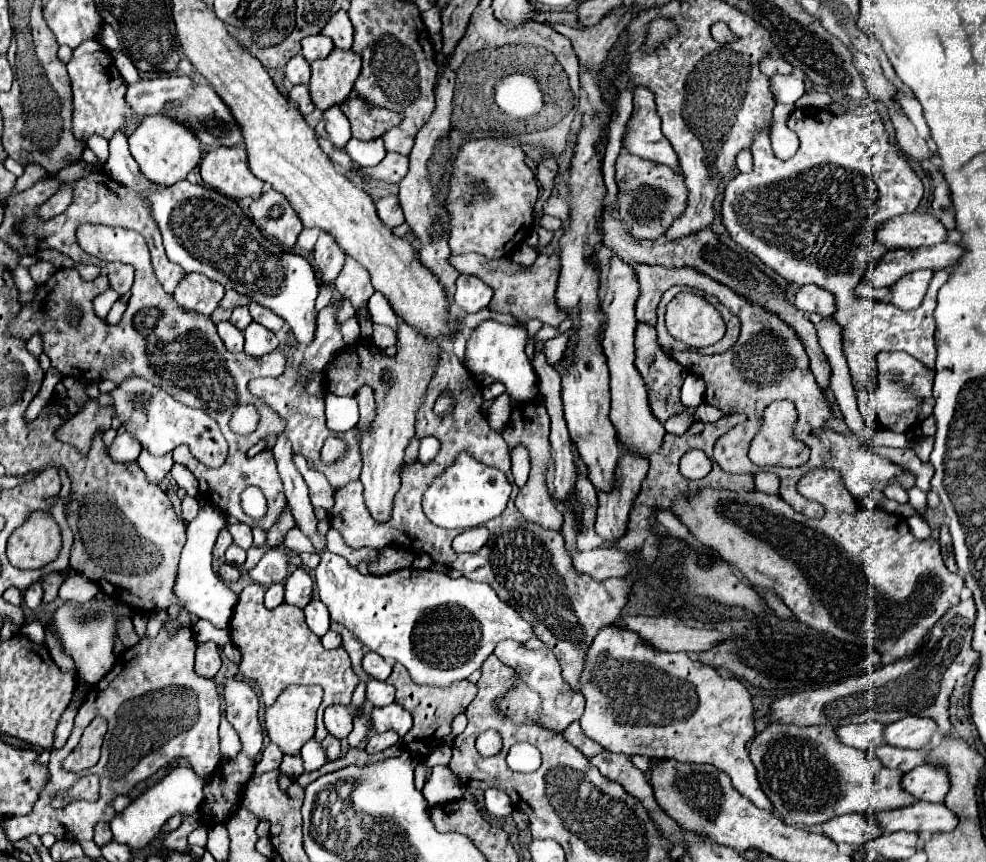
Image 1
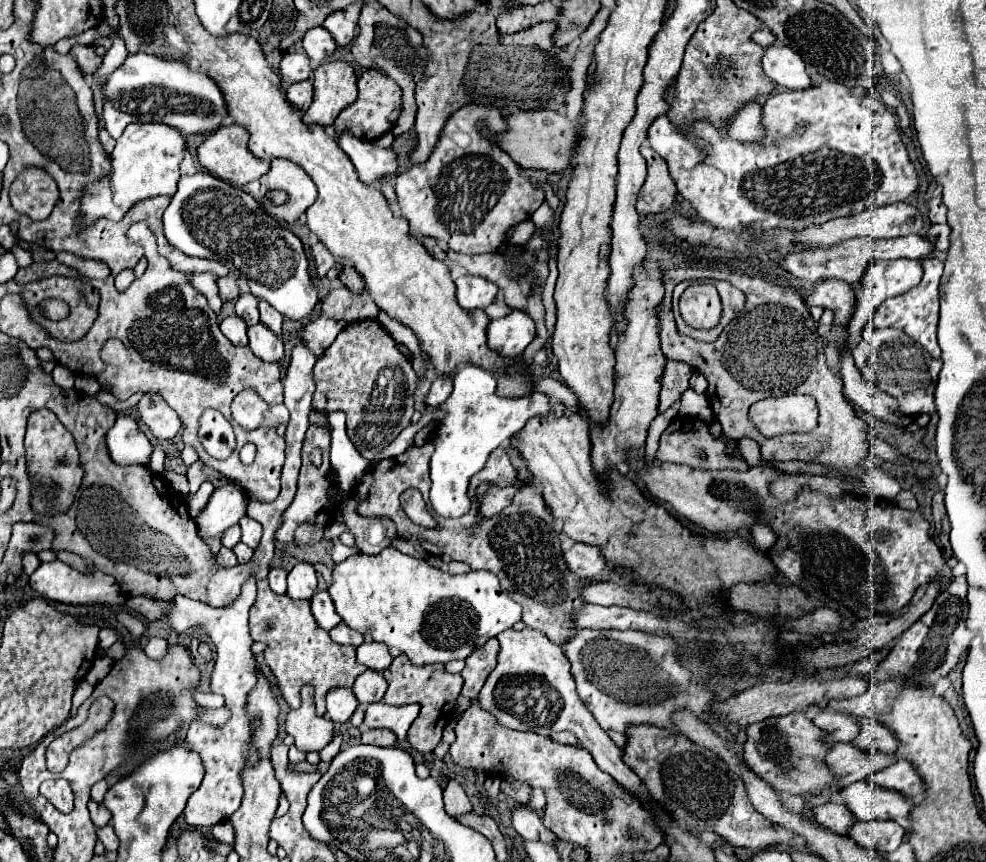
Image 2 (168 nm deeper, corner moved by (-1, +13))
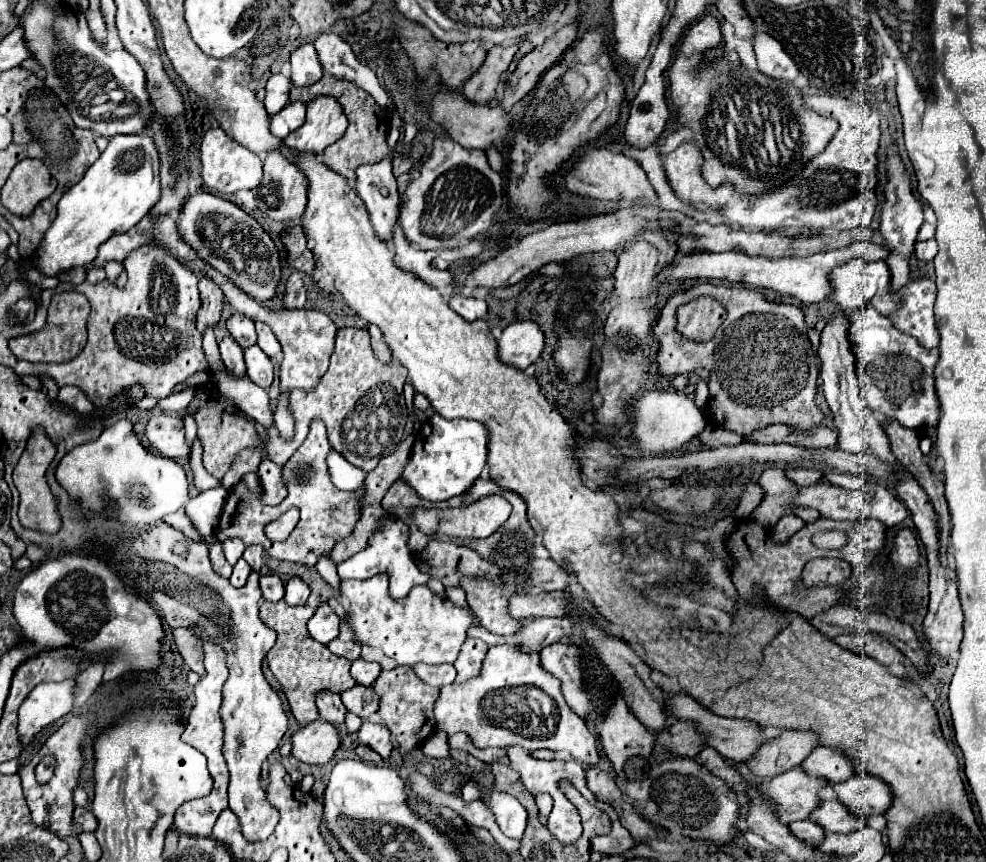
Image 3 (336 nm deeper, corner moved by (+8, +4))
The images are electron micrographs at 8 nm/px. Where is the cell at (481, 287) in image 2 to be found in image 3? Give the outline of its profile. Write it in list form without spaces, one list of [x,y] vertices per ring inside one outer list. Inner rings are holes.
[[[452,295],[450,299],[450,307],[460,315],[464,317],[466,321],[476,321],[476,319],[482,319],[488,311],[488,305],[486,301],[480,301],[480,299],[474,299],[474,297],[464,297],[464,295]]]

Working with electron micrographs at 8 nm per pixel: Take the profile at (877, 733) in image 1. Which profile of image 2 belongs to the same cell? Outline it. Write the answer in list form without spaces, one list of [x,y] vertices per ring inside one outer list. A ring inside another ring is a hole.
[[[817,712],[813,716],[813,724],[821,728],[827,736],[827,742],[849,742],[857,736],[859,720],[849,720],[849,716],[841,716],[839,712]]]

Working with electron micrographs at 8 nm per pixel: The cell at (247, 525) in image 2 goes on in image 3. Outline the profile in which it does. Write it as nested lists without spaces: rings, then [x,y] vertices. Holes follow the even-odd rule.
[[[248,545],[242,557],[246,559],[246,563],[248,563],[254,571],[260,571],[260,567],[262,567],[262,549],[260,549],[260,545]]]

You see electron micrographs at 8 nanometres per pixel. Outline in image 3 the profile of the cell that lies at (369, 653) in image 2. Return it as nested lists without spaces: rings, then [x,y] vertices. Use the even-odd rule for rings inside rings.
[[[358,657],[354,663],[352,663],[352,677],[356,679],[356,683],[360,685],[372,685],[378,675],[380,675],[380,663],[368,663],[364,661],[362,657]]]

